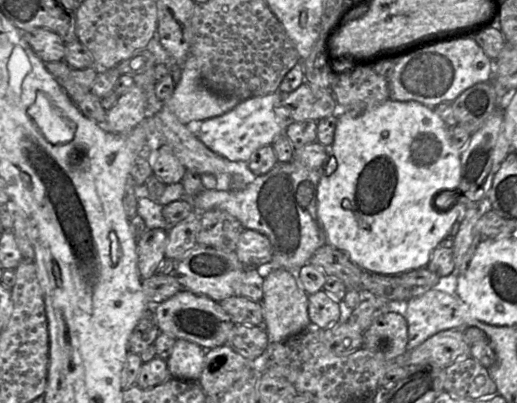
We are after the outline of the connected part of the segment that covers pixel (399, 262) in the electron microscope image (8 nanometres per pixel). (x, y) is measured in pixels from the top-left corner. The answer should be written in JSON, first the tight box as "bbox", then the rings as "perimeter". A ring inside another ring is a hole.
{"bbox":[317,99,466,276],"perimeter":[[[388,99],[362,113],[337,112],[337,124],[334,141],[331,145],[331,154],[322,166],[322,176],[317,191],[317,216],[319,223],[326,234],[328,244],[347,254],[351,262],[361,269],[388,276],[399,276],[405,272],[426,268],[433,250],[438,243],[445,238],[453,224],[462,221],[466,211],[466,205],[462,203],[462,195],[447,210],[439,211],[433,205],[434,197],[442,191],[454,191],[460,184],[461,166],[460,150],[458,150],[451,138],[450,128],[438,116],[434,108],[427,107],[416,101],[394,101]]]}

